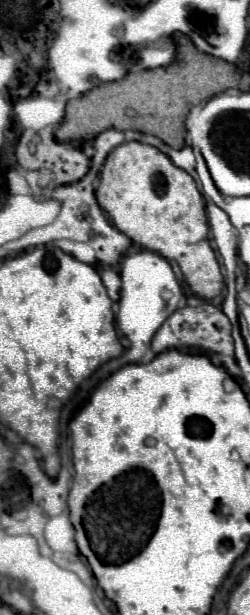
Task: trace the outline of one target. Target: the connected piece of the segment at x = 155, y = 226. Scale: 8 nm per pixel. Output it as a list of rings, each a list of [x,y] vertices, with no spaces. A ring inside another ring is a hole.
[[[124,142],[114,148],[102,168],[96,198],[112,224],[132,242],[178,262],[184,282],[194,296],[212,300],[222,292],[224,278],[208,242],[206,202],[192,176],[174,166],[158,148],[140,142]]]

